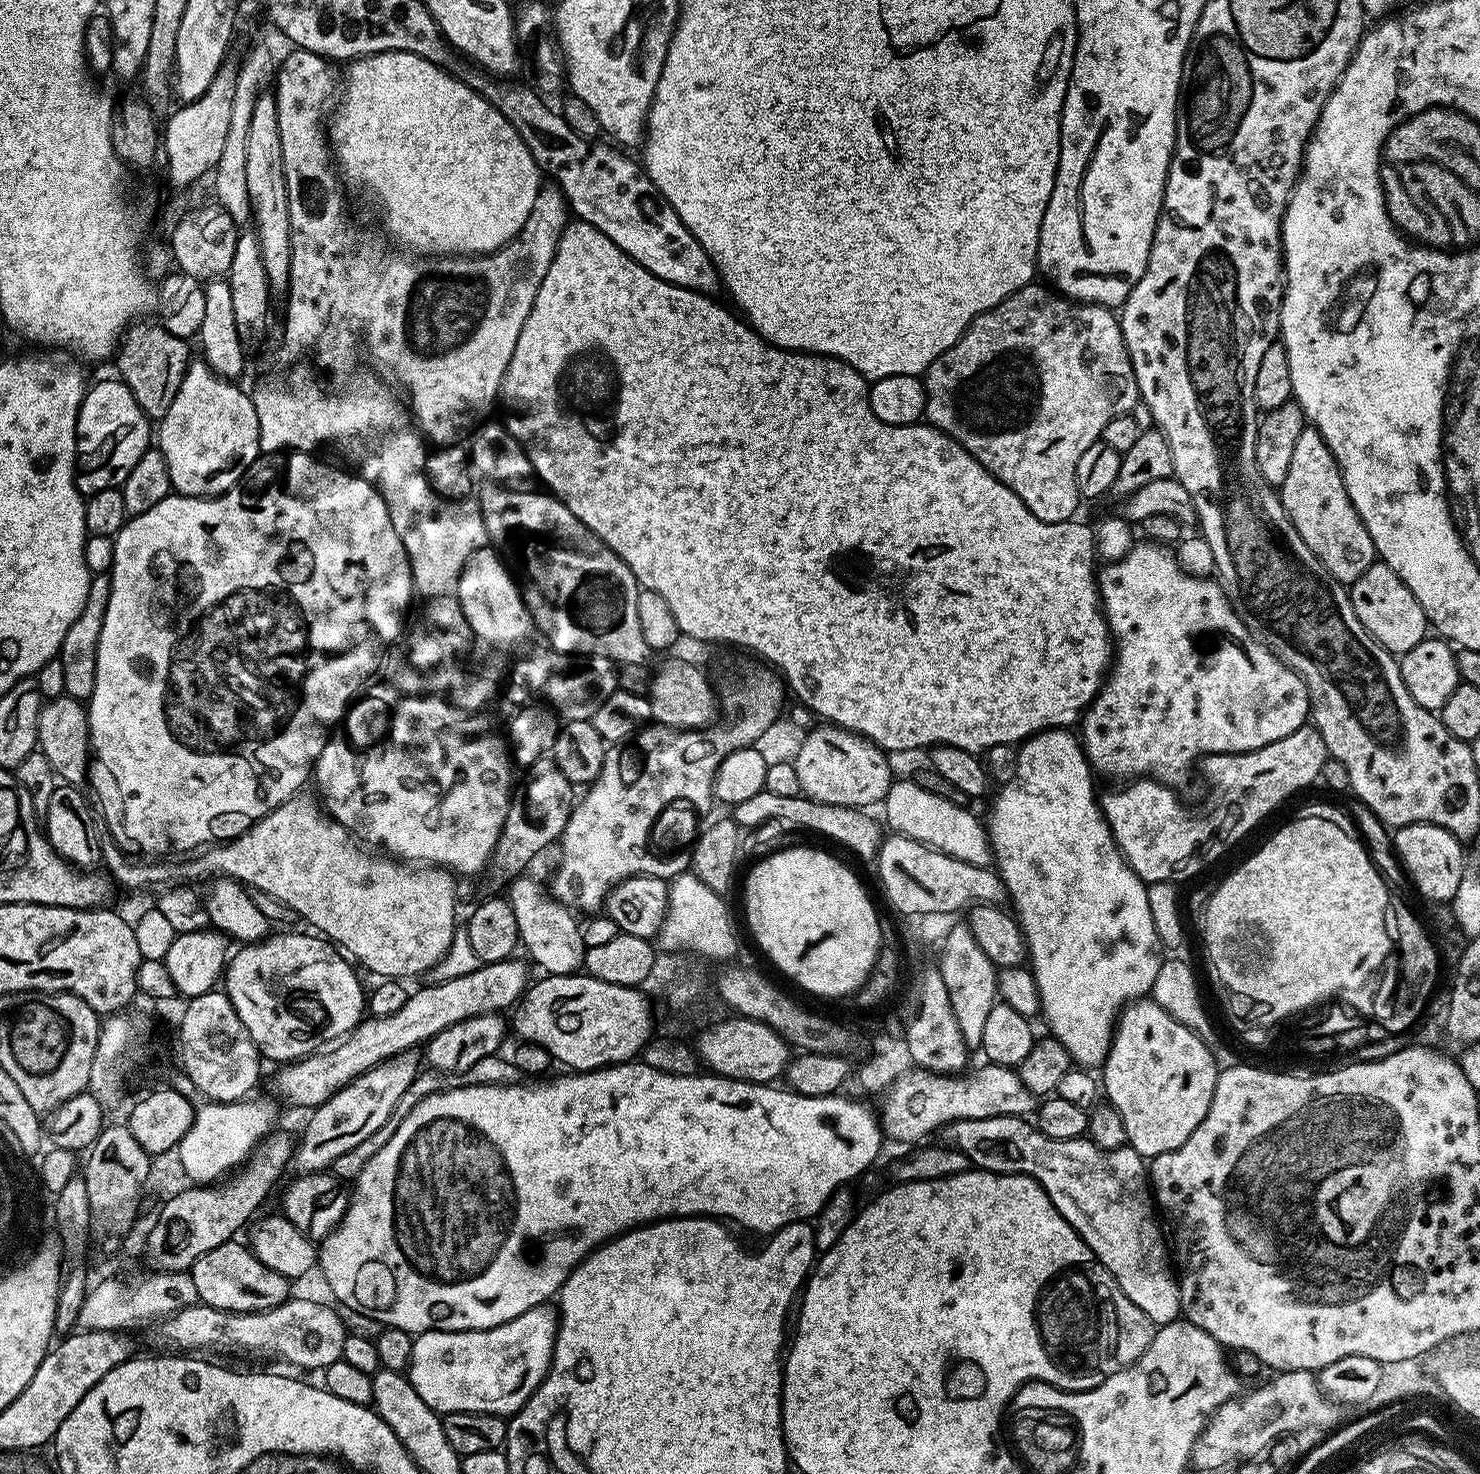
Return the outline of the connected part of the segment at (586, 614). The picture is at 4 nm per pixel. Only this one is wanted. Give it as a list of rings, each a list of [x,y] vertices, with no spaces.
[[[490,484],[484,487],[478,499],[488,539],[493,545],[506,546],[516,553],[526,576],[525,604],[532,615],[533,625],[546,636],[549,647],[567,655],[609,657],[618,664],[651,665],[654,650],[643,637],[638,621],[637,594],[640,587],[636,575],[624,560],[551,493]]]

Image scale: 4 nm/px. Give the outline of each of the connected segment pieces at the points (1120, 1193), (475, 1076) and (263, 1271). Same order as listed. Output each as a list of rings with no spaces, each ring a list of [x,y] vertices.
[[[1022,1116],[955,1120],[947,1125],[947,1143],[959,1152],[965,1152],[977,1169],[1034,1177],[1046,1190],[1050,1202],[1054,1202],[1058,1214],[1062,1214],[1062,1218],[1066,1218],[1066,1222],[1070,1222],[1070,1226],[1074,1226],[1076,1233],[1084,1239],[1086,1246],[1090,1246],[1099,1267],[1114,1277],[1116,1284],[1124,1291],[1126,1298],[1134,1302],[1134,1306],[1144,1308],[1144,1300],[1179,1301],[1180,1285],[1170,1267],[1170,1248],[1154,1207],[1154,1193],[1150,1187],[1150,1172],[1145,1157],[1127,1146],[1114,1150],[1099,1148],[1087,1138],[1055,1140],[1042,1134],[1039,1127],[1028,1123]]]
[[[504,1054],[482,1058],[480,1061],[474,1062],[474,1066],[470,1066],[470,1070],[462,1070],[461,1072],[421,1071],[414,1078],[414,1082],[410,1082],[406,1094],[402,1094],[402,1098],[398,1098],[398,1106],[394,1106],[394,1114],[390,1114],[390,1118],[386,1118],[384,1125],[380,1129],[374,1130],[374,1134],[370,1134],[370,1138],[366,1138],[366,1142],[358,1142],[358,1146],[354,1146],[354,1150],[346,1150],[346,1154],[342,1154],[342,1158],[338,1158],[332,1163],[331,1171],[345,1182],[355,1181],[360,1171],[366,1166],[366,1162],[370,1162],[370,1158],[374,1158],[378,1154],[378,1150],[382,1150],[382,1146],[386,1146],[386,1142],[390,1142],[390,1138],[394,1134],[394,1130],[398,1130],[402,1118],[406,1118],[406,1114],[410,1114],[410,1110],[414,1110],[414,1106],[418,1106],[418,1102],[422,1102],[422,1098],[435,1092],[443,1092],[447,1088],[463,1088],[465,1084],[470,1086],[515,1084],[519,1076],[518,1066],[514,1066],[512,1059]]]
[[[239,1239],[228,1240],[214,1250],[206,1250],[202,1258],[192,1263],[190,1273],[194,1280],[199,1303],[227,1312],[265,1312],[289,1299],[290,1281],[287,1276],[270,1270],[252,1252],[251,1247],[239,1244]]]

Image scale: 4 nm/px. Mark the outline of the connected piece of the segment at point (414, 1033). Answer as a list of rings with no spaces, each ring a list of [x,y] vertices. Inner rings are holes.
[[[516,959],[480,964],[473,972],[464,972],[461,976],[452,976],[449,980],[442,981],[441,984],[428,984],[417,992],[413,991],[406,998],[405,1005],[396,1013],[389,1016],[369,1015],[335,1046],[285,1063],[281,1067],[284,1069],[276,1076],[277,1094],[282,1099],[289,1100],[296,1108],[317,1108],[339,1088],[345,1088],[351,1080],[368,1072],[375,1064],[390,1059],[394,1054],[411,1052],[427,1045],[428,1041],[442,1034],[446,1026],[454,1026],[482,1014],[503,1013],[504,1008],[511,1009],[523,997],[530,984],[529,965],[523,959]]]

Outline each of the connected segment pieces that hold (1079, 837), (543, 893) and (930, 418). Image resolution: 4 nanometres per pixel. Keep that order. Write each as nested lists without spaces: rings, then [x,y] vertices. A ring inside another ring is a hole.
[[[1047,728],[1044,732],[1038,732],[1028,737],[1019,745],[1020,753],[1016,756],[1016,769],[1012,777],[1000,788],[996,801],[992,804],[992,813],[986,816],[988,841],[992,843],[992,855],[994,857],[995,871],[999,872],[1000,880],[1004,884],[1007,899],[1012,900],[1016,907],[1015,919],[1018,921],[1021,932],[1024,933],[1024,943],[1028,945],[1028,960],[1032,970],[1032,977],[1038,986],[1040,995],[1040,1011],[1042,1020],[1048,1023],[1047,1031],[1058,1042],[1066,1046],[1066,1050],[1072,1055],[1073,1061],[1081,1068],[1096,1070],[1103,1065],[1108,1057],[1108,1051],[1112,1045],[1112,1035],[1116,1033],[1116,1021],[1120,1019],[1121,1012],[1129,1004],[1147,997],[1154,986],[1154,978],[1158,978],[1158,970],[1162,963],[1162,945],[1158,938],[1158,930],[1154,930],[1154,918],[1150,914],[1150,902],[1148,901],[1148,885],[1138,874],[1134,874],[1132,867],[1121,854],[1120,847],[1116,844],[1114,834],[1104,817],[1104,810],[1100,807],[1098,791],[1092,785],[1094,769],[1084,755],[1082,740],[1075,731],[1067,728]]]
[[[524,874],[512,880],[506,888],[506,899],[514,910],[514,918],[518,918],[518,930],[520,931],[520,944],[528,951],[527,959],[533,965],[541,968],[541,973],[550,976],[570,976],[579,973],[584,967],[584,939],[580,933],[581,921],[574,915],[573,909],[566,904],[561,904],[547,887],[544,888],[536,880],[531,880],[531,875]]]
[[[1040,282],[1020,288],[998,306],[974,318],[972,325],[960,335],[957,344],[943,352],[928,367],[928,371],[923,373],[922,379],[928,395],[924,407],[927,423],[958,441],[990,475],[998,478],[998,482],[1002,482],[1010,490],[1014,490],[1014,494],[1022,498],[1030,514],[1034,514],[1034,518],[1042,518],[1042,522],[1066,522],[1077,515],[1076,507],[1082,504],[1082,497],[1074,478],[1074,470],[1078,470],[1078,458],[1082,458],[1082,453],[1090,450],[1090,446],[1100,440],[1102,430],[1106,430],[1106,422],[1110,422],[1110,418],[1131,413],[1132,407],[1140,400],[1132,359],[1128,356],[1128,348],[1124,344],[1117,313],[1111,308],[1103,308],[1100,304],[1082,304],[1070,300]]]

